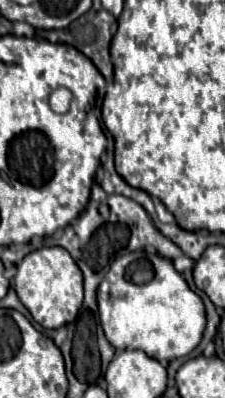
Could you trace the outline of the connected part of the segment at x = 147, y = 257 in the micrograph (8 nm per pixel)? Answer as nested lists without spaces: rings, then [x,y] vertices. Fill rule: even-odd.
[[[134,251],[120,255],[112,261],[112,267],[98,287],[98,313],[106,339],[116,349],[140,349],[148,357],[168,365],[172,359],[188,355],[202,339],[206,327],[206,311],[202,299],[188,287],[184,277],[174,269],[170,259],[160,257],[156,251]]]

